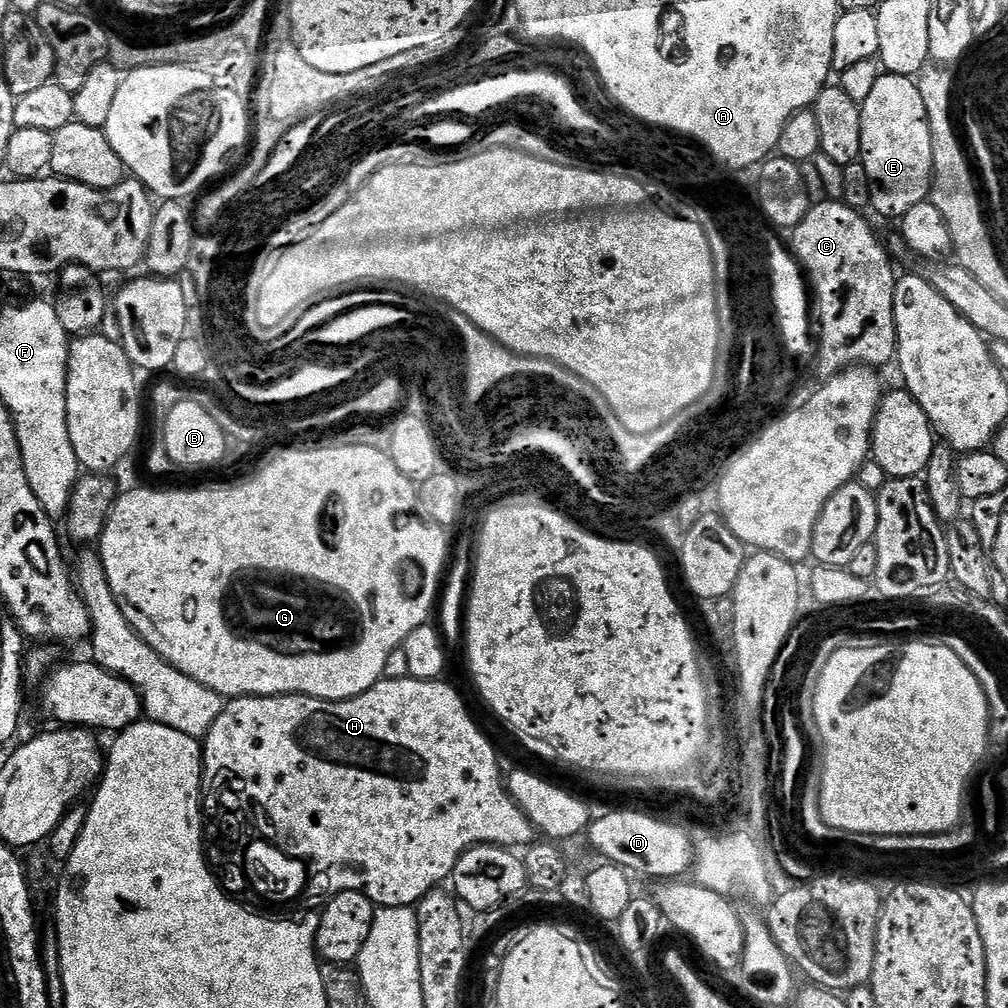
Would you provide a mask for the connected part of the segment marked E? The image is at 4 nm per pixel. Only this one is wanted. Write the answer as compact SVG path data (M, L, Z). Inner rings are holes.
M882 74L870 98L860 105L862 114L862 150L859 163L866 166L872 183L871 207L876 208L880 216L902 218L916 204L923 204L929 199L932 190L932 139L930 126L926 118L926 105L922 103L922 94L916 80L910 76Z

